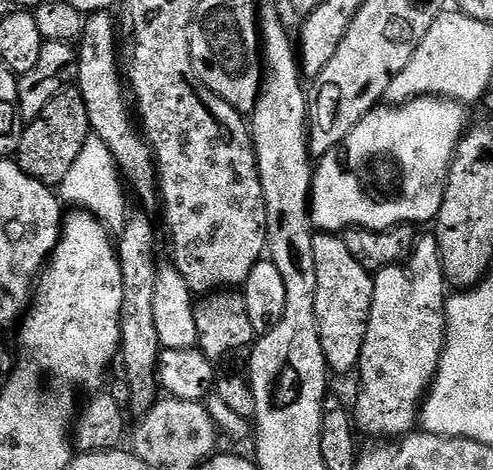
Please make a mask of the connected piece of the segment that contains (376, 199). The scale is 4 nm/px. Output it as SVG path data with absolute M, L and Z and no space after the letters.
M435 96L413 97L411 100L408 100L404 104L381 103L377 105L375 109L371 109L371 111L368 112L362 120L360 120L358 127L354 127L354 131L350 131L350 135L346 135L346 139L344 140L344 142L342 142L341 145L334 147L330 151L326 151L326 155L319 158L319 160L315 162L314 172L312 175L312 196L310 198L310 216L312 218L313 226L315 226L317 230L323 231L325 233L339 234L341 231L345 229L351 229L353 227L359 227L362 229L395 229L397 227L403 226L405 223L412 223L408 221L428 221L428 223L435 222L438 211L442 207L442 199L444 198L444 184L448 182L448 168L450 167L450 163L452 162L452 155L456 150L456 144L460 142L464 130L467 129L470 124L470 116L468 117L468 113L464 109L467 108L465 108L465 106L459 101L437 99Z

